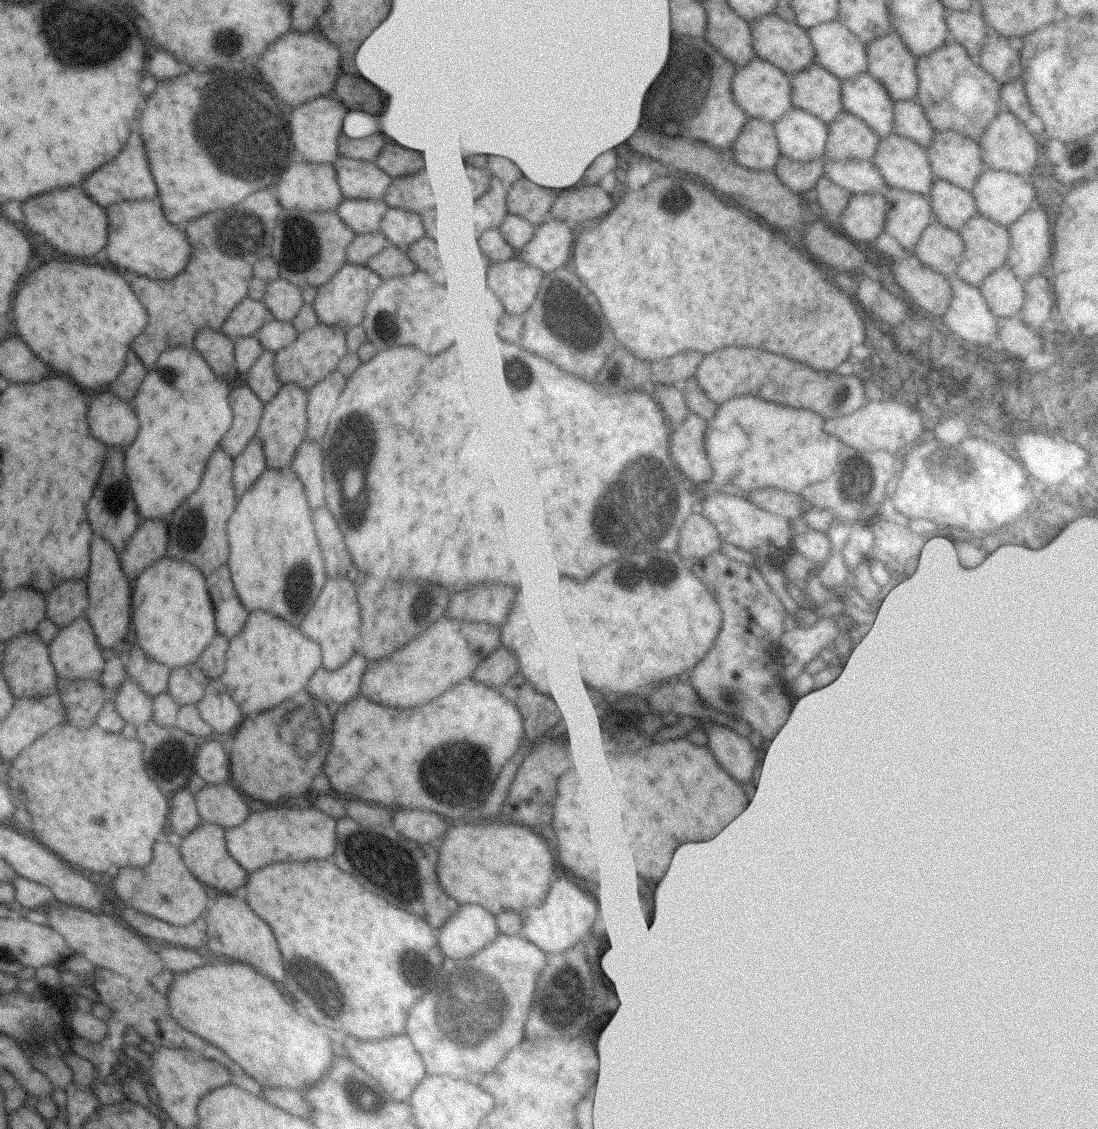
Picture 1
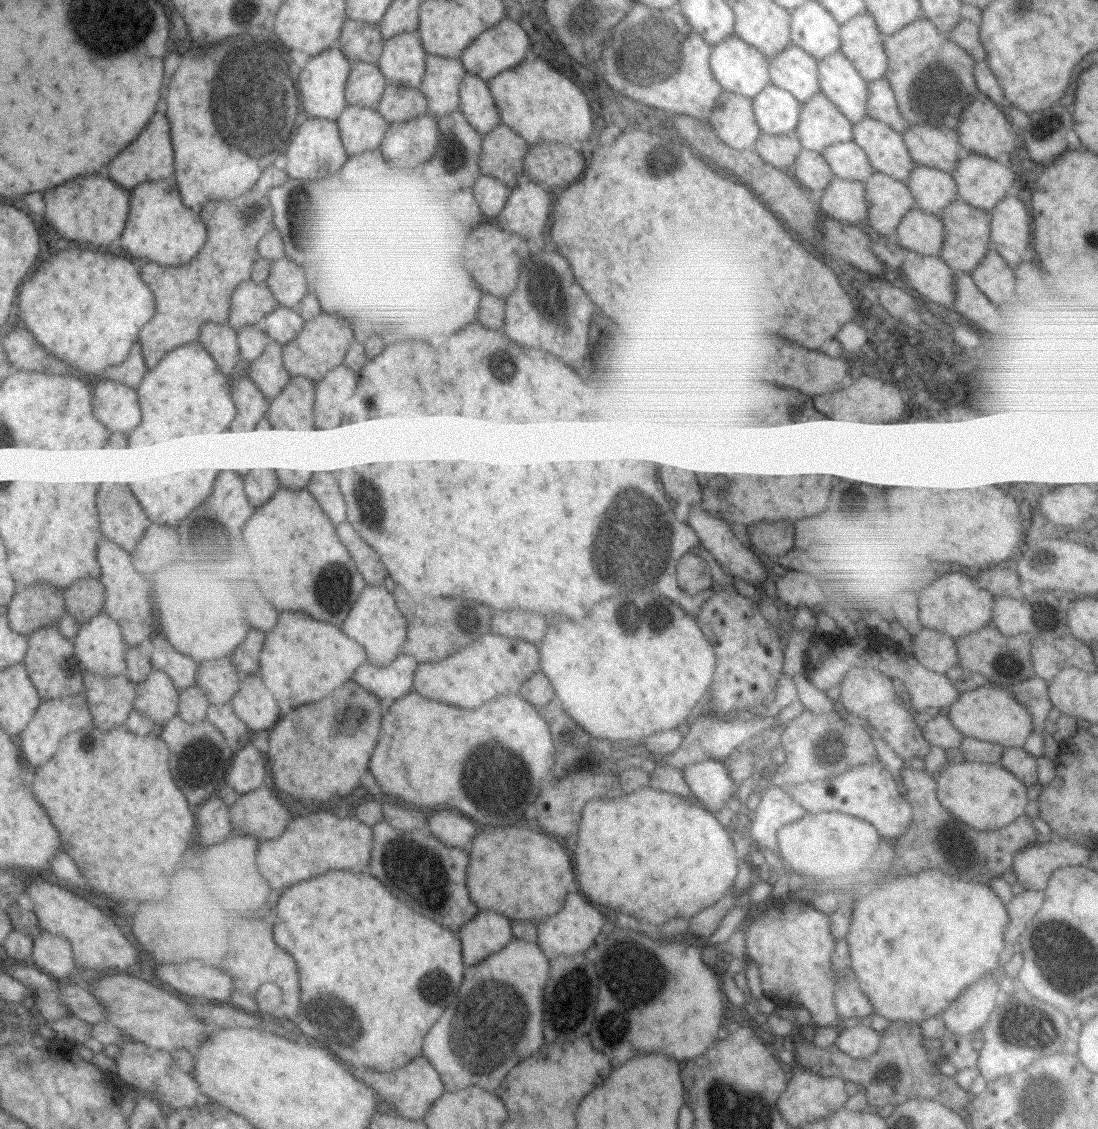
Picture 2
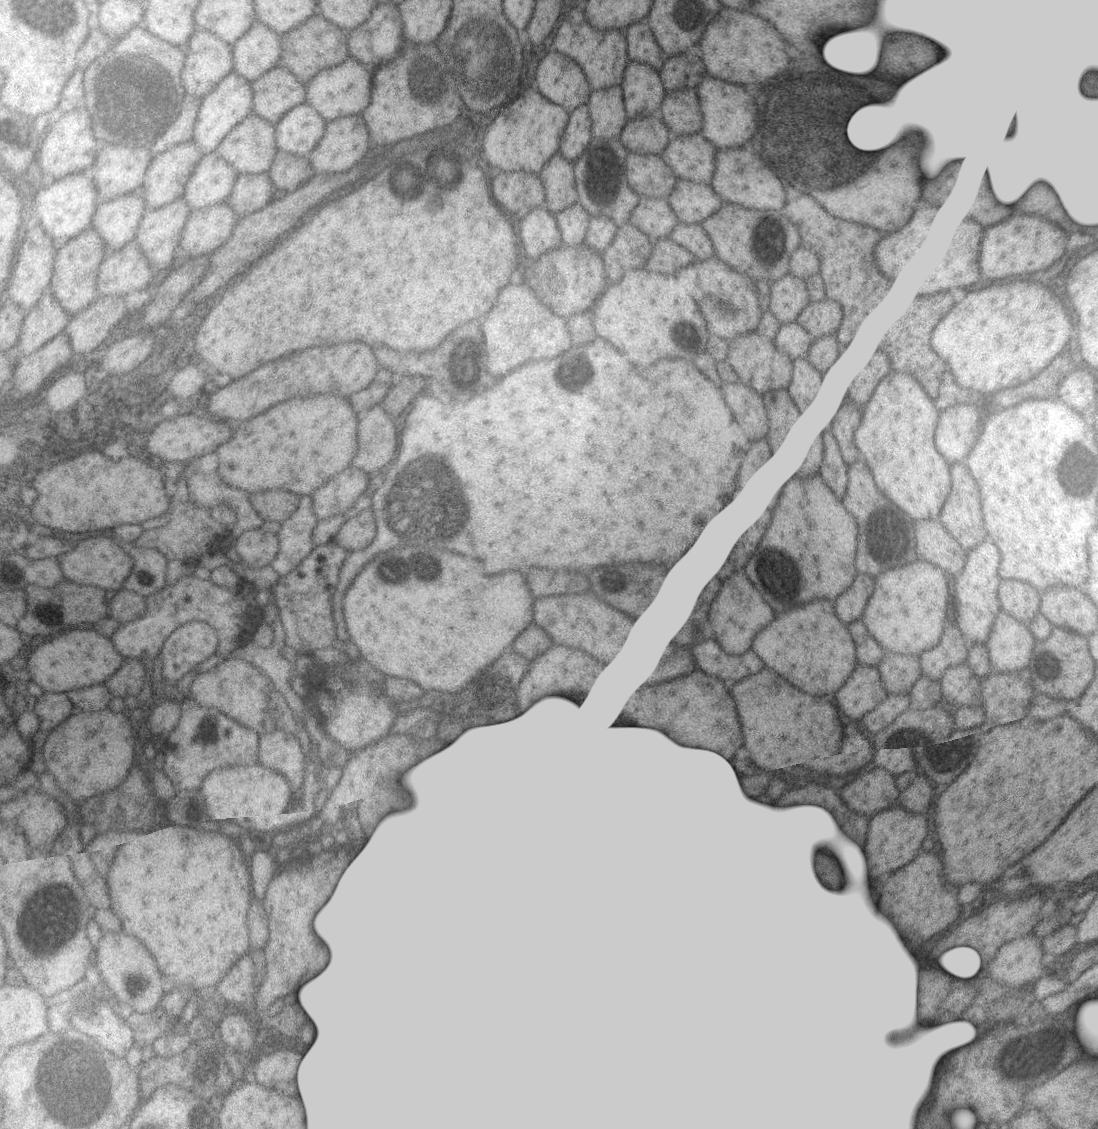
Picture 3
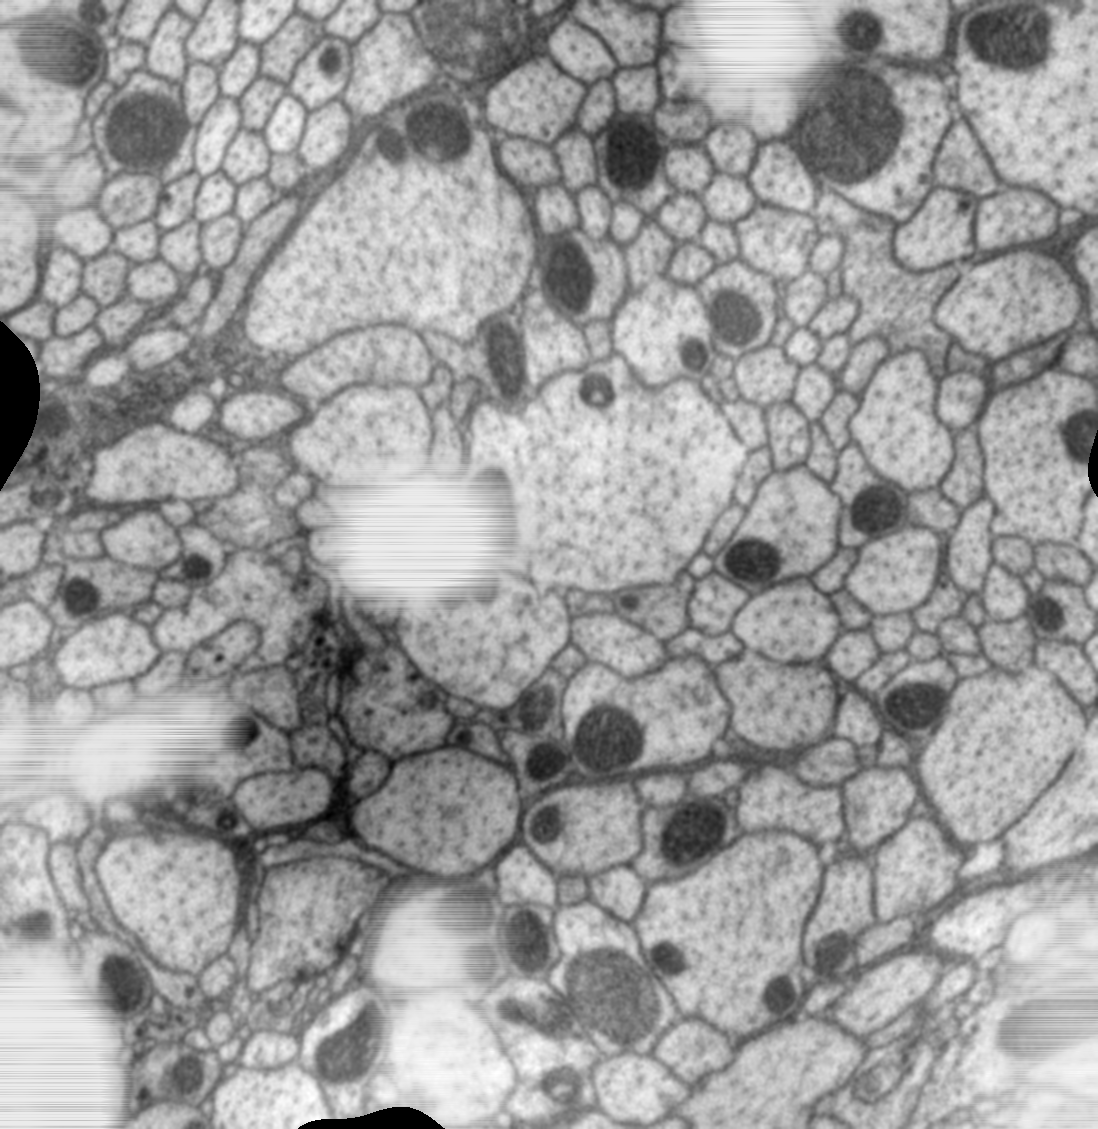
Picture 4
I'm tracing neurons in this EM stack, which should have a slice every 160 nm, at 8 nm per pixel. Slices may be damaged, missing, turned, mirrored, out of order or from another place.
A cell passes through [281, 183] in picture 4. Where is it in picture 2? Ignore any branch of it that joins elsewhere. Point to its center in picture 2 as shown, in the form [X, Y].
[778, 152]

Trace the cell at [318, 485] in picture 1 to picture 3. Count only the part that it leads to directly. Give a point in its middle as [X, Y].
[759, 454]

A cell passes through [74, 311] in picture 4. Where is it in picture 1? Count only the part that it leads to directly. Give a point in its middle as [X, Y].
[1001, 293]

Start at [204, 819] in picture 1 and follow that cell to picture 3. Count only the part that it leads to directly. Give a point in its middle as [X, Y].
[874, 792]

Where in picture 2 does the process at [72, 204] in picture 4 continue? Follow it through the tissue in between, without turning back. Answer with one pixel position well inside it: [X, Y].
[981, 128]

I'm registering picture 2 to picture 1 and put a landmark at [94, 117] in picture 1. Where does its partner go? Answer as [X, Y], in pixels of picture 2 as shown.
[118, 105]

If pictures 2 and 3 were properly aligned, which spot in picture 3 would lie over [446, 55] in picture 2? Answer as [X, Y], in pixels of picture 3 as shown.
[604, 93]

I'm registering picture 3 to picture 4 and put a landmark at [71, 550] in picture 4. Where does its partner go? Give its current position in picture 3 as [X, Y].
[29, 572]

